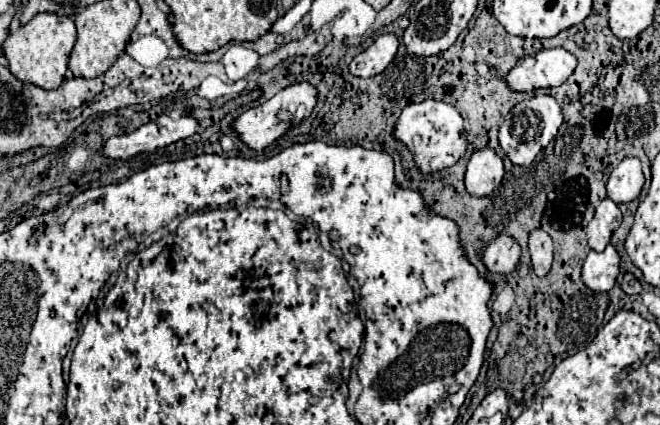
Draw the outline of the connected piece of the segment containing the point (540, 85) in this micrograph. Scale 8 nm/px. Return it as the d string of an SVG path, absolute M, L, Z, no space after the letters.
M557 47L557 49L543 49L533 57L523 57L519 63L505 75L505 83L513 91L535 91L535 89L549 89L563 85L569 75L575 71L577 59Z

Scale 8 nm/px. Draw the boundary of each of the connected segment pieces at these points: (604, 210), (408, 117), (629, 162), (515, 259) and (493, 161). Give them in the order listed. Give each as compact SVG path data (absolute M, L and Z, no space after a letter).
M607 197L595 211L595 217L587 225L587 241L589 247L595 251L603 251L613 235L613 231L621 225L621 211L619 207Z
M425 99L421 103L407 105L395 123L393 137L413 153L415 167L423 175L455 165L467 151L467 135L461 113L453 105L435 99Z
M635 157L623 159L609 175L607 193L615 203L629 203L639 197L643 189L641 161Z
M499 235L495 241L489 243L487 251L483 253L483 263L489 273L507 275L511 273L519 263L521 249L513 237Z
M493 149L475 151L467 163L465 189L469 195L487 197L491 195L503 179L503 161Z

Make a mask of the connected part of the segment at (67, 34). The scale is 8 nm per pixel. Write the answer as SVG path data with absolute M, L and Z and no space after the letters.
M39 13L19 31L11 33L3 43L3 53L9 61L9 71L25 83L33 83L43 89L57 89L67 71L69 53L75 45L77 29L71 17L61 17L55 13Z

